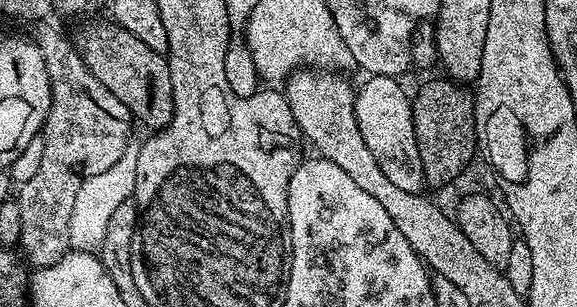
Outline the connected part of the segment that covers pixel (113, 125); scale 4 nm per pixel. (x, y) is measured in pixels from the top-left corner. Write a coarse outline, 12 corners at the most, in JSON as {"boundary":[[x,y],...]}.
{"boundary":[[54,27],[44,157],[19,186],[20,249],[67,248],[83,179],[126,152],[132,116]]}

